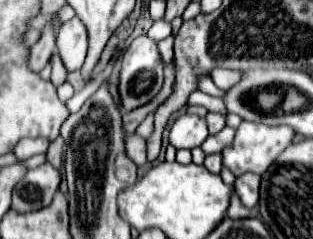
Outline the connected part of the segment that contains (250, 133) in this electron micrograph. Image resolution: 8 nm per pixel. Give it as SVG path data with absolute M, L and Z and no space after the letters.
M242 122L236 138L222 150L224 166L240 176L244 172L264 174L268 166L280 156L282 150L294 140L296 132L290 126L264 126Z

